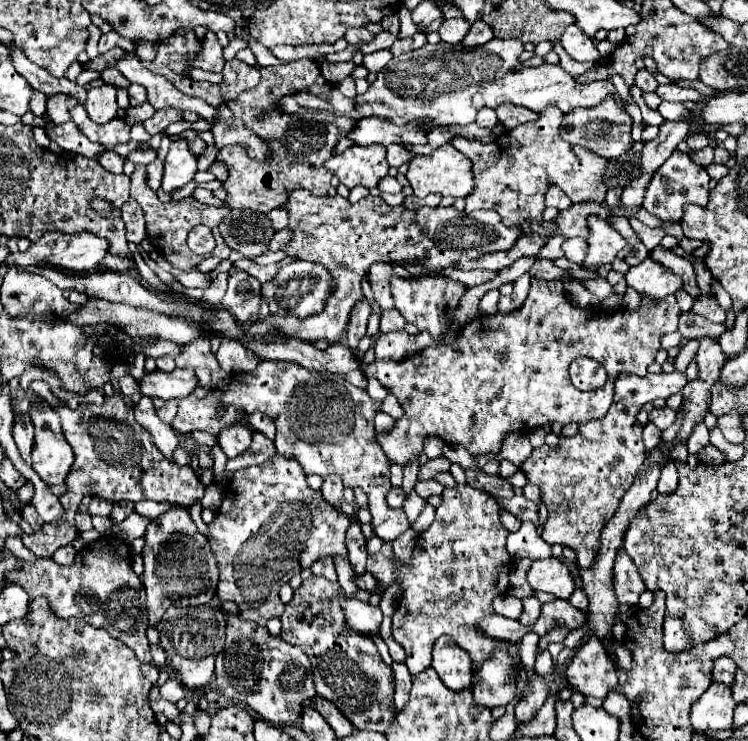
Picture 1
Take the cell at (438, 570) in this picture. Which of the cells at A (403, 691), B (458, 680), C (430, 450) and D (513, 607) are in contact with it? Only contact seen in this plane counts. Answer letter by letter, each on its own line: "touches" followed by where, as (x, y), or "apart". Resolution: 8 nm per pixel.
A: touches (408, 670)
B: touches (457, 644)
C: apart
D: touches (492, 604)

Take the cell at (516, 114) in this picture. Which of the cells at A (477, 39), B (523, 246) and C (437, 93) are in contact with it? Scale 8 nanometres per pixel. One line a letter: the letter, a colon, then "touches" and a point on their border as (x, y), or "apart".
A: apart
B: touches (525, 122)
C: touches (518, 105)

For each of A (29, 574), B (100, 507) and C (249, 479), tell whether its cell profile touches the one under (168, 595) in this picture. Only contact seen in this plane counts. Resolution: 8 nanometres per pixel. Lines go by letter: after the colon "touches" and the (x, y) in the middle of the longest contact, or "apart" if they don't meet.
A: touches (146, 599)
B: apart
C: touches (217, 566)

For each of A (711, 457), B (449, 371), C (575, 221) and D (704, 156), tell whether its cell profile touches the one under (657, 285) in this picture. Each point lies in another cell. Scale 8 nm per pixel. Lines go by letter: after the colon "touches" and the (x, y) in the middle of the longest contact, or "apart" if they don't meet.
A: apart
B: touches (658, 298)
C: apart
D: apart

